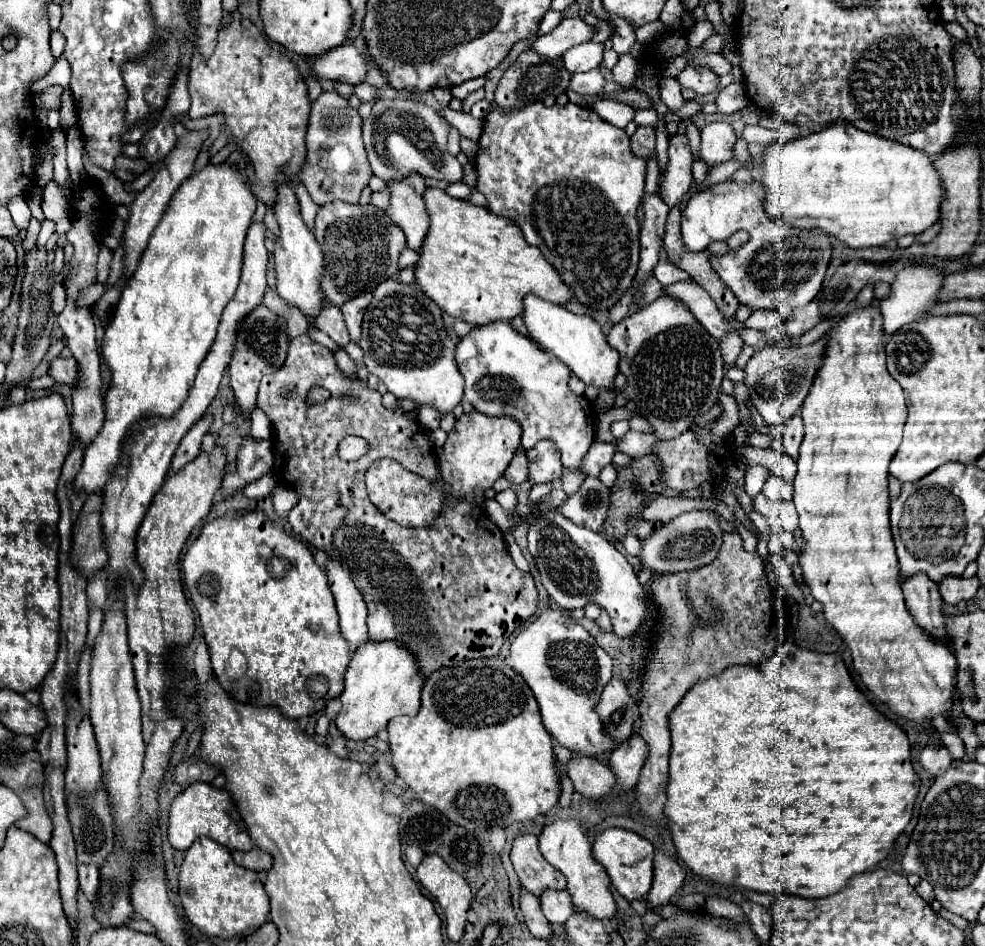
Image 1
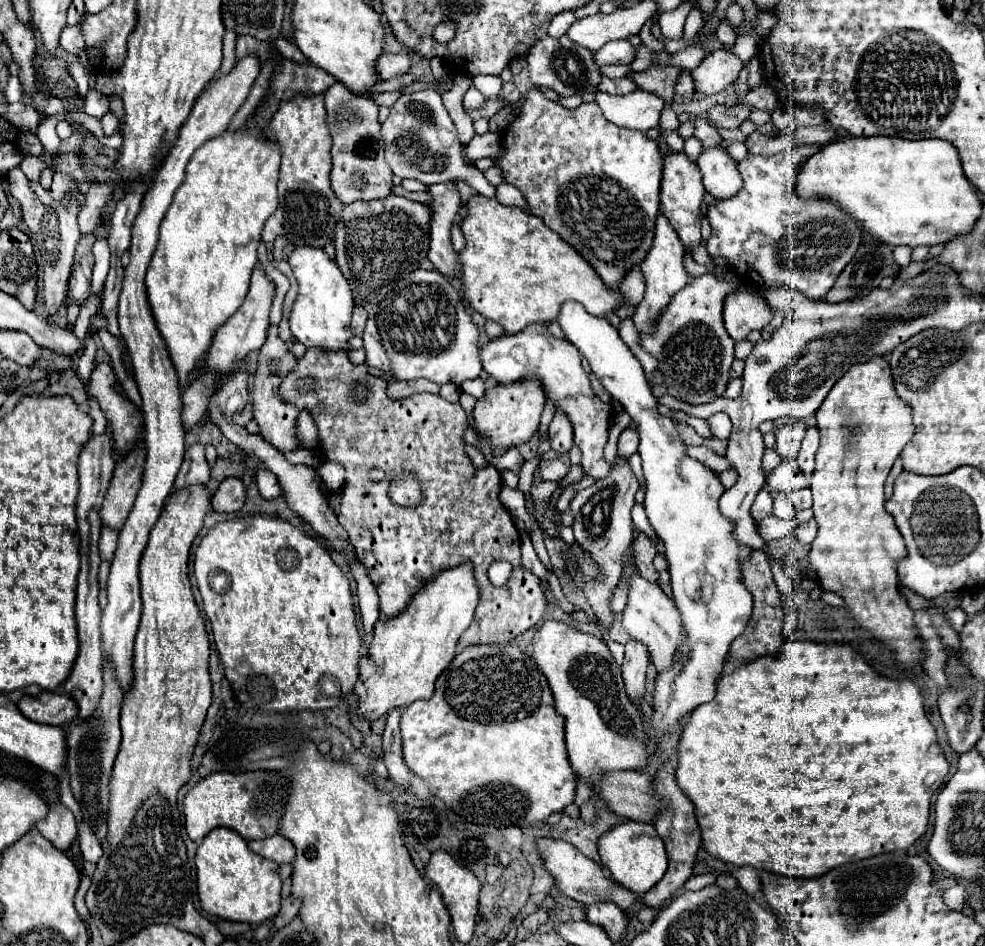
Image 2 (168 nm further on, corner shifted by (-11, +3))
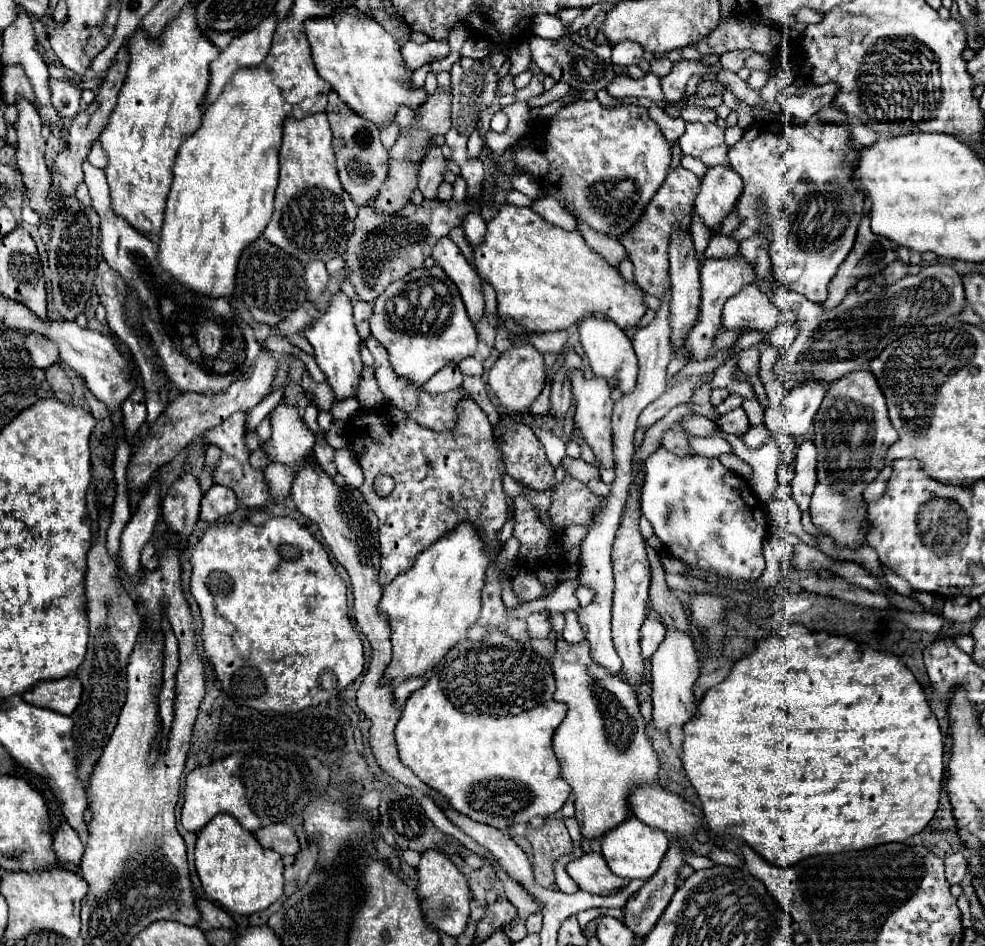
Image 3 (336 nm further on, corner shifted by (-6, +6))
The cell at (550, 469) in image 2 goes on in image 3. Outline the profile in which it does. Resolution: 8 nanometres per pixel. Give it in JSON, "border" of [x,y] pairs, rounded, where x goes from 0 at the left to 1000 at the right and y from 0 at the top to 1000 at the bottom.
{"border":[[[574,483],[570,489],[572,489],[574,498],[576,498],[580,504],[584,504],[584,506],[588,506],[588,508],[592,508],[592,511],[598,511],[598,508],[602,508],[602,506],[610,506],[608,494],[606,494],[606,492],[600,492],[600,489],[594,489],[592,485]]]}

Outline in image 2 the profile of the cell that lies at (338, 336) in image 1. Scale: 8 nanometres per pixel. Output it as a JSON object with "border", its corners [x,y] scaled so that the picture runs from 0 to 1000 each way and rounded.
{"border":[[[359,323],[357,340],[355,340],[355,347],[357,347],[357,353],[359,353],[359,355],[368,355],[370,342],[372,342],[372,334],[374,334],[374,330],[372,330],[368,323]]]}

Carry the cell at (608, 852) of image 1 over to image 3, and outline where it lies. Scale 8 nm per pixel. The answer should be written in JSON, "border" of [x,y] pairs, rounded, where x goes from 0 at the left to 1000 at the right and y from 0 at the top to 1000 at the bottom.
{"border":[[[639,864],[632,868],[626,876],[618,878],[610,887],[610,902],[616,908],[620,921],[628,927],[639,927],[639,929],[659,929],[667,923],[677,897],[679,897],[679,883],[671,876],[663,876],[649,868],[647,864]]]}

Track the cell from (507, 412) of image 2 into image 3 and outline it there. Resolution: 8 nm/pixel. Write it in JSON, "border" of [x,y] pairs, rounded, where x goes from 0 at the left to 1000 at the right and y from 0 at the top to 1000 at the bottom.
{"border":[[[537,363],[521,365],[513,373],[509,373],[507,379],[503,382],[503,386],[498,388],[496,399],[494,399],[494,407],[507,420],[513,439],[521,439],[521,441],[527,441],[529,434],[537,432],[537,428],[549,415],[551,405],[553,405],[553,382],[551,382],[551,373],[545,371]]]}

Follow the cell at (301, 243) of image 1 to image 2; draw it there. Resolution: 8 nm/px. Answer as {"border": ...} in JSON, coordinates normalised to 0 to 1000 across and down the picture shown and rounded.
{"border":[[[301,260],[292,271],[292,279],[303,298],[303,313],[294,330],[294,349],[298,357],[309,366],[353,370],[351,364],[353,357],[357,357],[355,330],[359,326],[359,317],[343,279],[327,262],[319,260]]]}

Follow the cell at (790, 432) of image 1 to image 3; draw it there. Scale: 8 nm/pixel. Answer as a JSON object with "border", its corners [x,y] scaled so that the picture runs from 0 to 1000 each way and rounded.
{"border":[[[817,466],[809,475],[809,485],[807,485],[807,506],[803,511],[805,517],[805,527],[813,542],[821,540],[821,530],[825,523],[825,517],[829,513],[829,487],[827,487],[829,475],[823,466]]]}

